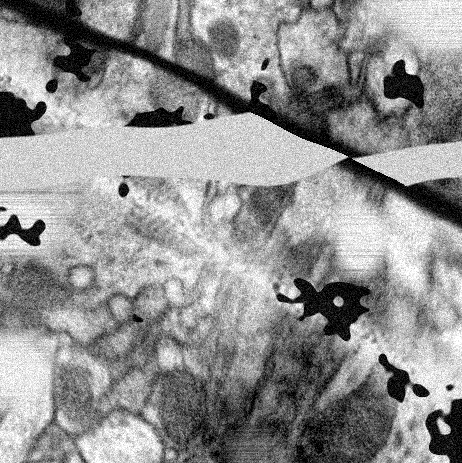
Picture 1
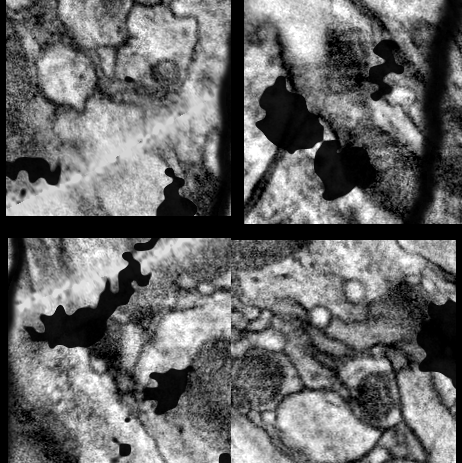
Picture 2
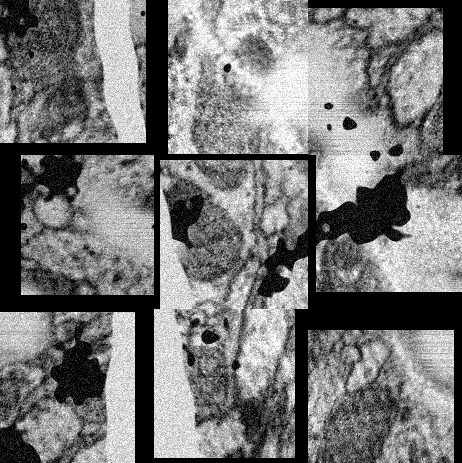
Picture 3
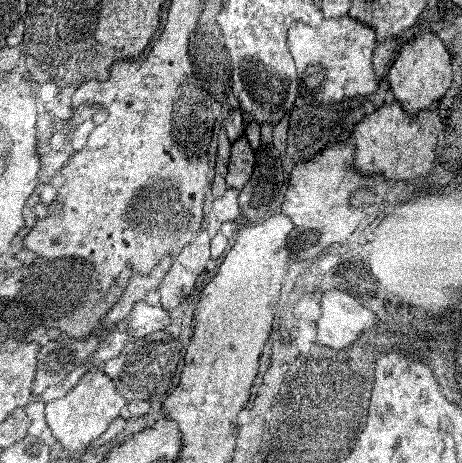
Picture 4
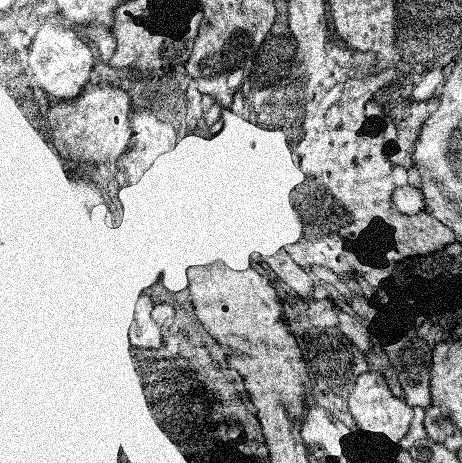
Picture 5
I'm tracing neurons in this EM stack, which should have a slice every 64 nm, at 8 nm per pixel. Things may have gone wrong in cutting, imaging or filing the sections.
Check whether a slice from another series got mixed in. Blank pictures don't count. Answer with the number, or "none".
none

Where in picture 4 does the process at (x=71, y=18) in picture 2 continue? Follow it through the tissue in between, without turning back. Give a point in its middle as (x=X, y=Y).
(x=390, y=4)

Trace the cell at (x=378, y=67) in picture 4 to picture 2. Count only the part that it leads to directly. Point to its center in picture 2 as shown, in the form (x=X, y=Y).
(x=107, y=58)

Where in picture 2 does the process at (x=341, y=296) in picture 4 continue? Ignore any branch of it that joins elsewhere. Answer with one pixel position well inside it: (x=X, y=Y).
(x=389, y=118)

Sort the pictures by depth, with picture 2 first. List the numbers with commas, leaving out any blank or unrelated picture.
2, 1, 3, 5, 4

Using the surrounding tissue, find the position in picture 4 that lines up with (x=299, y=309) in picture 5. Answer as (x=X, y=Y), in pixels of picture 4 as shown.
(x=181, y=318)

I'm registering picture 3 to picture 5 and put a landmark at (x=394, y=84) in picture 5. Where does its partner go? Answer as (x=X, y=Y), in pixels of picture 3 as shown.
(x=60, y=97)

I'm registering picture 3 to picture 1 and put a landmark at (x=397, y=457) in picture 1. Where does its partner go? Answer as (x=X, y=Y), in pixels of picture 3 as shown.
(x=404, y=432)

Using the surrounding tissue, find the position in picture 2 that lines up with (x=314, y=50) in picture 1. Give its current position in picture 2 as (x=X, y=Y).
(x=153, y=42)

